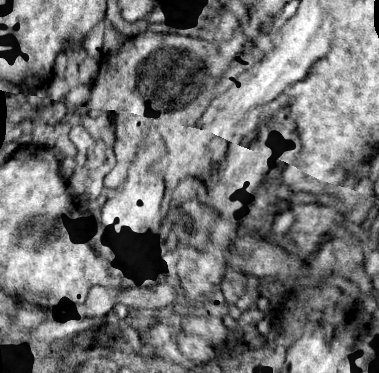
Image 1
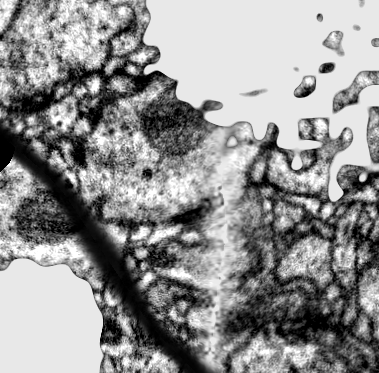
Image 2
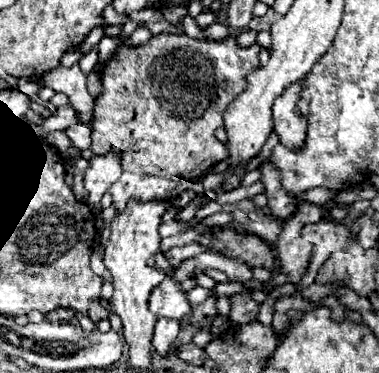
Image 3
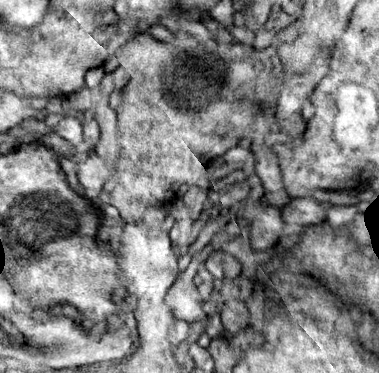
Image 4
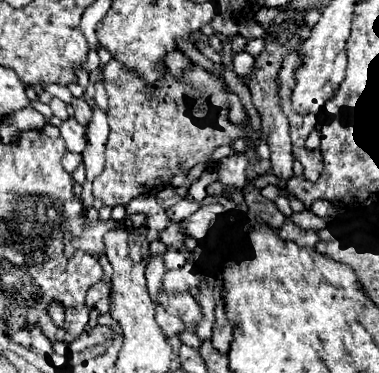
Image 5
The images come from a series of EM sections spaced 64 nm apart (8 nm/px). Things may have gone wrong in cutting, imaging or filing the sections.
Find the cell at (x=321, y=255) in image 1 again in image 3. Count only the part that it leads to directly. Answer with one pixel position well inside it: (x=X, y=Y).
(x=353, y=263)

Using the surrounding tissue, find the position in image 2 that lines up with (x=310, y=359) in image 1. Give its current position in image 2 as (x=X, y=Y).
(x=262, y=370)

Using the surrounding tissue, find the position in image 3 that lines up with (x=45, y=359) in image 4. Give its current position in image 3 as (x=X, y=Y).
(x=53, y=360)

